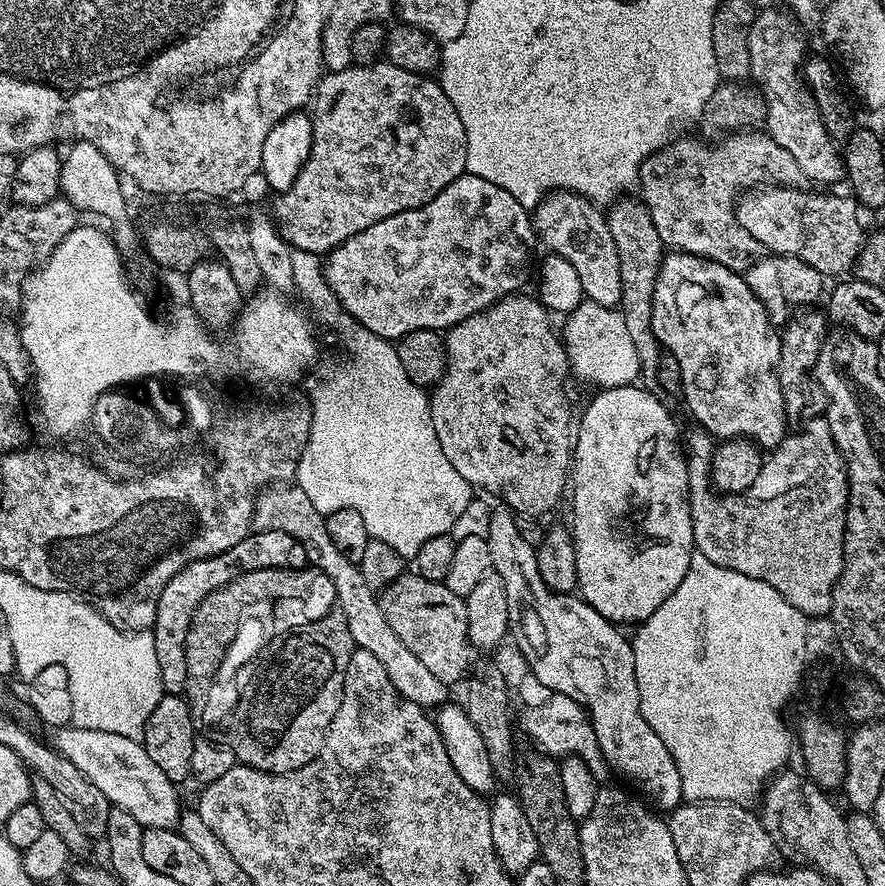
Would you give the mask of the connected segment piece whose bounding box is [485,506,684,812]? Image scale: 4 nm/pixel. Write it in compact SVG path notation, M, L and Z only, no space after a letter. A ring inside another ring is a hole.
M500 506L491 511L489 532L485 540L490 547L493 573L502 578L506 591L507 612L511 635L515 636L519 650L526 658L527 669L555 695L573 698L586 709L594 726L599 748L609 767L642 783L649 801L664 812L680 806L684 795L681 774L677 763L666 749L665 743L654 733L650 724L640 713L640 695L634 674L634 652L631 641L624 636L617 625L598 614L596 610L579 596L571 593L555 592L546 586L538 571L536 547L524 539L517 528L517 517L511 509Z

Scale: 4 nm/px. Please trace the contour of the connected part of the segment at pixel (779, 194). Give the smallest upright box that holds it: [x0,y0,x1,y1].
[736,186,866,278]

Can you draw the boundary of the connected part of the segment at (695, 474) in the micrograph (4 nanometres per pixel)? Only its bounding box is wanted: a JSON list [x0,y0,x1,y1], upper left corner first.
[686,416,848,618]

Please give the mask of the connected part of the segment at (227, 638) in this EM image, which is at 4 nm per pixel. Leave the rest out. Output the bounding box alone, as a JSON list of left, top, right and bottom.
[185,570,256,702]

